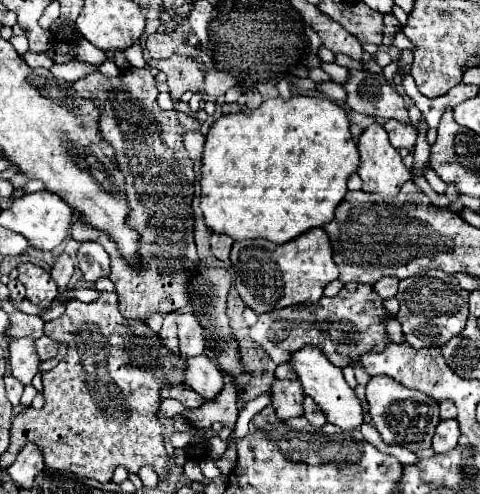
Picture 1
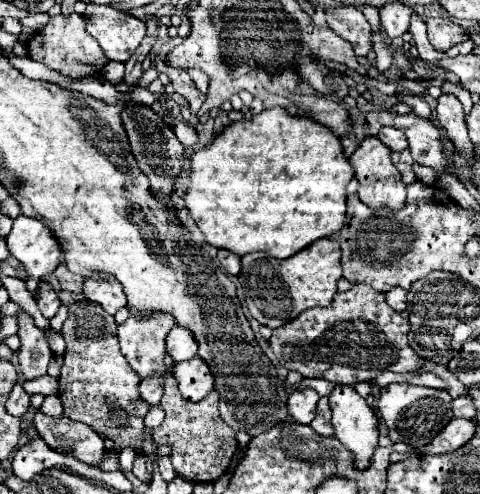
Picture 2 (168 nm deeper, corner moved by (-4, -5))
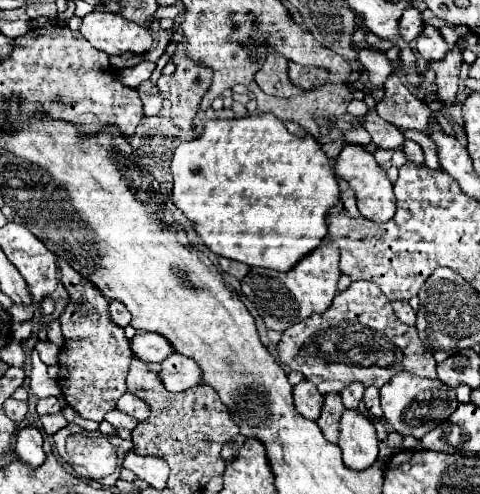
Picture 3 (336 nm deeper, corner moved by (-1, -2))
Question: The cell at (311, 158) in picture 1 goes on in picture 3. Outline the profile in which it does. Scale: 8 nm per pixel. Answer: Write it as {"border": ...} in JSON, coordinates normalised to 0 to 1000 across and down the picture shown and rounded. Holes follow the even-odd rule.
{"border":[[[565,229],[515,233],[515,237],[498,237],[498,241],[469,241],[469,245],[456,245],[456,241],[431,245],[423,269],[410,281],[377,289],[365,302],[360,326],[356,326],[356,346],[360,346],[360,362],[365,362],[356,403],[381,427],[381,435],[402,455],[410,455],[402,464],[415,472],[415,480],[423,484],[423,492],[448,516],[473,520],[473,524],[485,524],[485,528],[498,528],[498,532],[510,532],[519,540],[548,540],[548,545],[573,545],[573,549],[606,549],[627,528],[627,520],[644,516],[648,508],[656,508],[669,496],[669,488],[677,480],[677,431],[702,411],[702,399],[706,399],[702,358],[694,350],[690,322],[669,306],[669,294],[660,289],[660,281],[648,277],[648,273],[640,273],[640,277],[615,277],[615,273],[606,273],[594,261],[594,253],[573,233],[565,233]]]}

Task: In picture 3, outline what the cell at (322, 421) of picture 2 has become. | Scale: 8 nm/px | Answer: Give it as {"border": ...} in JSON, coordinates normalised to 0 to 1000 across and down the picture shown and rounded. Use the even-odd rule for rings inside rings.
{"border":[[[685,796],[677,804],[673,836],[660,848],[660,860],[669,864],[669,872],[685,897],[702,897],[702,889],[706,889],[706,852],[710,852],[715,832],[719,832],[719,824],[715,824],[710,804],[702,796]]]}

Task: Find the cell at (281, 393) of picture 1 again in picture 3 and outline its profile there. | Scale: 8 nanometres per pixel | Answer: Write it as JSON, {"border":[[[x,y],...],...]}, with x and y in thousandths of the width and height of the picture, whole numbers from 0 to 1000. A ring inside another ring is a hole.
{"border":[[[627,771],[623,779],[610,783],[610,804],[615,804],[615,828],[640,844],[660,852],[673,828],[673,800],[660,791],[660,783],[644,771]]]}

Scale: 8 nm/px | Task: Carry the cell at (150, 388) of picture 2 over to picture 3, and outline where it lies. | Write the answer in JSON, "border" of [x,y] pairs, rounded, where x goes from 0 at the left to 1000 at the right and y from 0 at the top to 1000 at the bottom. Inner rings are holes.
{"border":[[[260,796],[244,820],[240,820],[244,832],[252,836],[265,836],[273,848],[281,848],[285,856],[298,856],[306,844],[310,844],[310,820],[302,820],[302,812],[294,812],[290,804],[277,804],[273,796]]]}

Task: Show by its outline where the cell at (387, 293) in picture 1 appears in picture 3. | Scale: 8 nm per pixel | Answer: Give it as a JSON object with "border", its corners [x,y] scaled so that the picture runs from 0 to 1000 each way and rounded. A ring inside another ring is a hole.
{"border":[[[823,609],[823,613],[819,613],[819,630],[823,630],[823,638],[831,642],[831,650],[840,650],[844,658],[865,658],[869,634],[852,621],[848,609]]]}

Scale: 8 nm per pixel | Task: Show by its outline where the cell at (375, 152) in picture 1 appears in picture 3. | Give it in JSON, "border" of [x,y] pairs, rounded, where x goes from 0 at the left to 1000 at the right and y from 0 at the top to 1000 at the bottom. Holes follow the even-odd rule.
{"border":[[[719,294],[715,306],[706,310],[706,318],[698,322],[694,346],[719,362],[727,370],[727,379],[735,383],[740,399],[744,399],[744,419],[752,427],[756,439],[785,447],[785,451],[802,451],[823,435],[823,395],[819,395],[819,374],[806,362],[802,346],[785,334],[781,318],[752,294]]]}

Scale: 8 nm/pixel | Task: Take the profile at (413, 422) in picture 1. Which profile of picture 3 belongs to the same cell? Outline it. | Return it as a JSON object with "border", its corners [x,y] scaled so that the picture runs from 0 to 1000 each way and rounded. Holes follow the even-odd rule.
{"border":[[[835,751],[827,755],[810,775],[794,783],[794,824],[802,832],[802,852],[840,885],[881,885],[902,864],[910,864],[919,852],[935,848],[935,840],[952,828],[956,812],[948,800],[948,787],[935,787],[915,767],[881,767],[860,755]]]}

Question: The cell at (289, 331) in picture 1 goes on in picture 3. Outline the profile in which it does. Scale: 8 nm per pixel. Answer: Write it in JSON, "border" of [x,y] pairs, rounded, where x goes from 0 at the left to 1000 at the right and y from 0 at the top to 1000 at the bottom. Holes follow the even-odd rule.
{"border":[[[773,569],[731,573],[723,589],[694,605],[677,634],[644,642],[590,670],[590,686],[577,694],[577,715],[585,735],[627,751],[673,800],[710,796],[735,771],[748,771],[760,783],[798,783],[835,751],[890,767],[910,763],[902,715],[877,694],[869,666],[827,650],[810,605]]]}

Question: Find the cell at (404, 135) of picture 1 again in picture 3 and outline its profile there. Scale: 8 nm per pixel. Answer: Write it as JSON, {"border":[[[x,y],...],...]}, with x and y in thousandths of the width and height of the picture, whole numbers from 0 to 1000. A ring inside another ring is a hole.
{"border":[[[769,221],[765,233],[748,241],[748,249],[752,249],[752,257],[773,273],[777,289],[790,300],[825,304],[831,302],[831,298],[840,294],[840,285],[844,285],[844,277],[835,273],[835,265],[831,265],[823,253],[806,249],[802,241],[794,241],[781,221]]]}

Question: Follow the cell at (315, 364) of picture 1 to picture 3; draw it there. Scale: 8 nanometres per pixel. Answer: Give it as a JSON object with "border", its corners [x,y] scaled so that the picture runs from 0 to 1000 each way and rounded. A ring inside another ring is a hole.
{"border":[[[719,832],[710,844],[706,905],[715,913],[715,937],[735,953],[756,953],[785,933],[785,881],[781,864],[748,832]]]}

